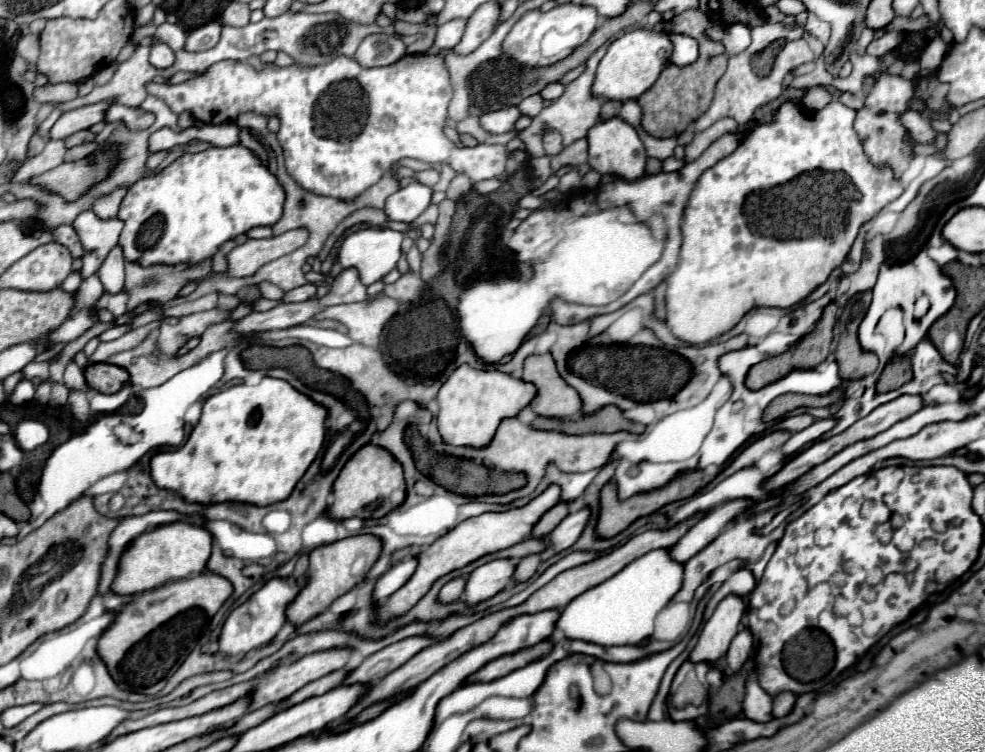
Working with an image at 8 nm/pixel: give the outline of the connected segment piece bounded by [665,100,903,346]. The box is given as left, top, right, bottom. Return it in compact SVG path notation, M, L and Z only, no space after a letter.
M833 100L831 104L827 104L821 110L805 110L805 108L799 108L795 102L785 102L777 110L775 120L771 124L755 126L733 154L725 156L723 160L719 160L715 166L711 166L709 170L705 170L699 176L697 184L691 190L689 202L683 210L683 226L681 226L683 248L679 252L681 262L677 264L675 272L665 280L665 284L667 284L665 324L669 326L673 336L677 336L679 340L683 340L685 344L691 344L691 346L709 344L715 338L719 338L721 334L729 332L751 308L759 308L759 306L793 308L795 304L805 300L815 288L819 288L829 278L829 274L847 260L851 246L859 234L859 228L865 222L869 222L873 216L877 216L889 202L893 202L895 198L899 198L903 194L901 182L897 182L893 178L893 172L889 168L873 168L871 162L865 158L859 138L853 130L853 118L855 118L855 110L843 106L837 100Z

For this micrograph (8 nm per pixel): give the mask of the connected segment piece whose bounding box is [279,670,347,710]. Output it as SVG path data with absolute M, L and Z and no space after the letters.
M337 670L337 672L333 672L333 674L327 674L325 678L319 678L319 680L315 680L315 682L305 684L301 690L297 690L297 692L293 692L291 696L283 698L283 700L279 702L279 710L291 708L291 706L295 706L295 704L299 704L299 702L305 702L305 700L309 700L309 698L313 698L313 696L321 696L321 694L337 688L337 682L341 682L341 678L345 678L345 674L347 674L347 670Z

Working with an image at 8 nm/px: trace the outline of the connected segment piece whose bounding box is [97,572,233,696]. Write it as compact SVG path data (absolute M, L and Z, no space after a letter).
M213 572L165 584L157 590L137 594L99 638L97 650L107 664L109 674L121 690L155 696L167 684L169 676L195 648L205 626L215 612L233 594L233 584Z

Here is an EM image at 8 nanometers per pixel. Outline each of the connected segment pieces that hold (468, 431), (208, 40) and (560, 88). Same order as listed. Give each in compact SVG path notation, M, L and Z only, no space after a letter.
M461 364L437 394L439 416L437 426L445 444L485 448L491 444L501 420L515 418L537 396L537 388L499 370L475 370Z
M209 22L197 30L193 30L187 38L187 44L185 44L185 50L189 52L197 52L197 50L207 50L207 48L213 48L219 38L221 38L221 28L223 24L221 22Z
M553 82L541 90L541 98L543 100L557 100L563 92L565 92L565 86L561 82Z

